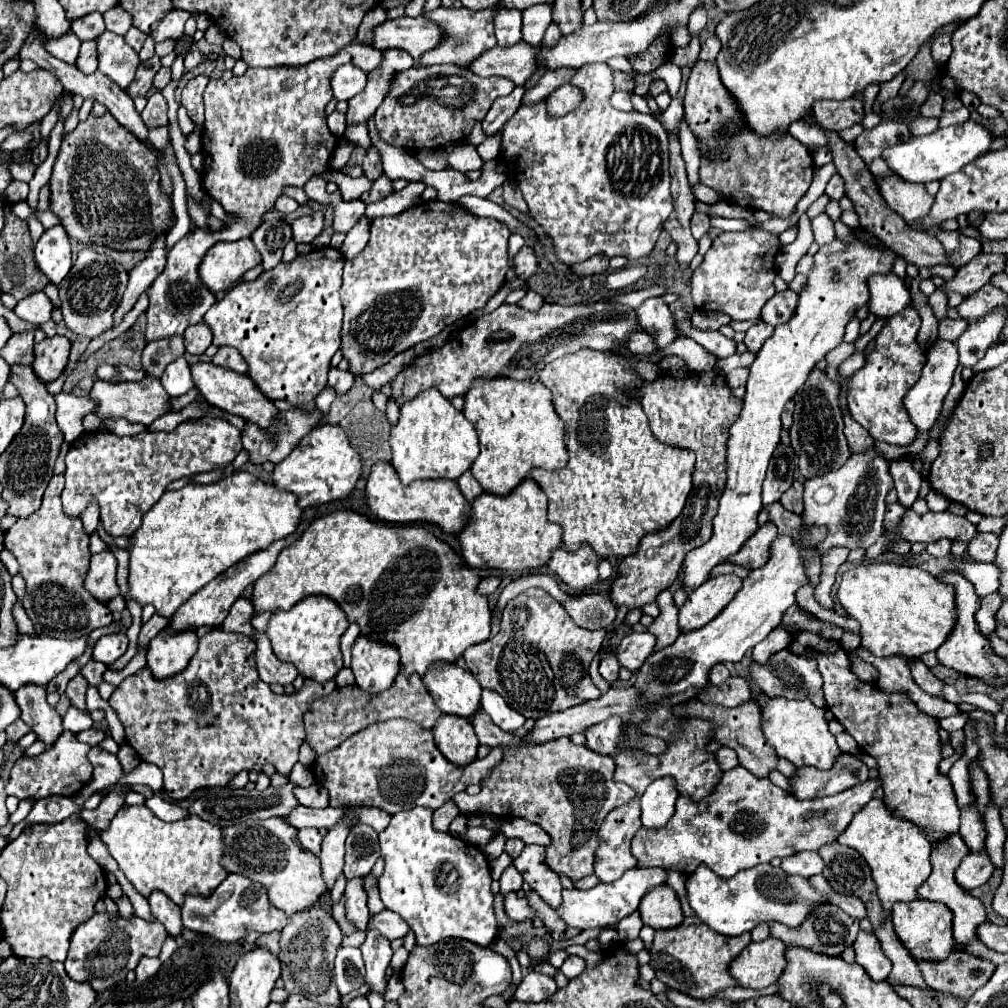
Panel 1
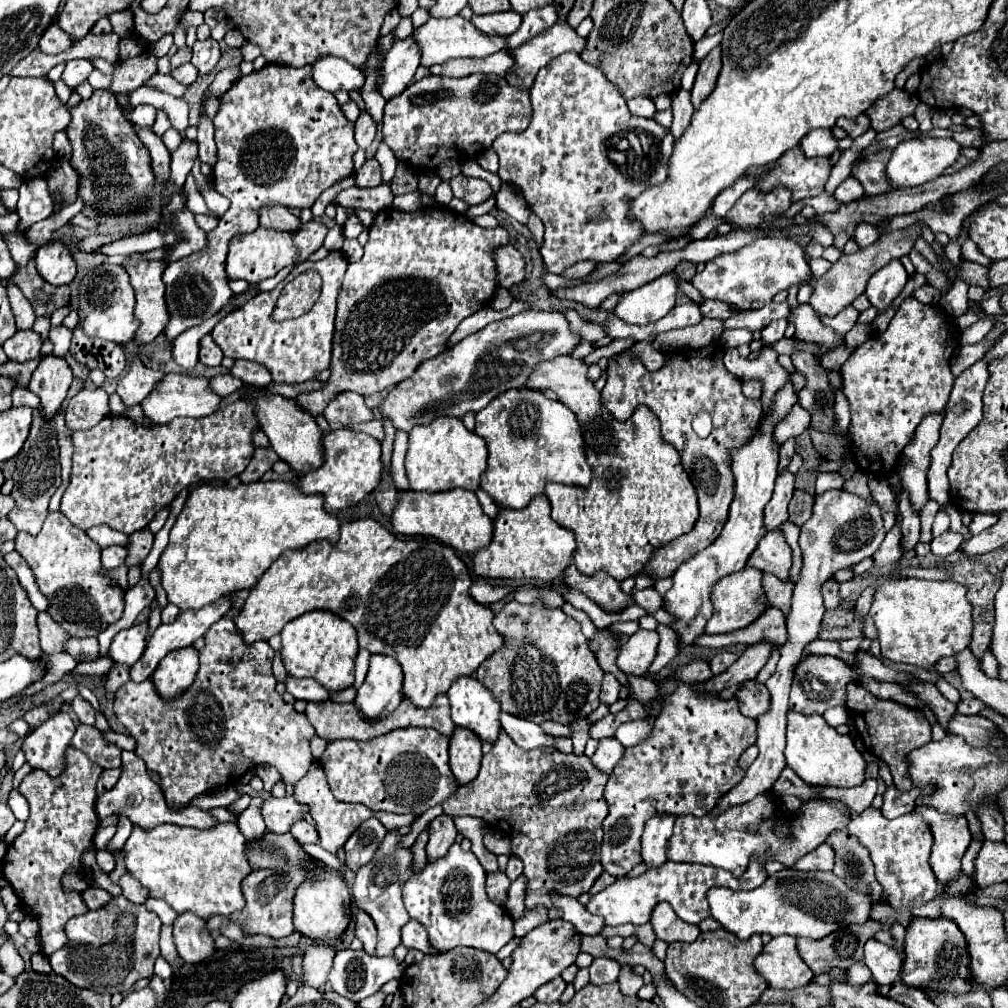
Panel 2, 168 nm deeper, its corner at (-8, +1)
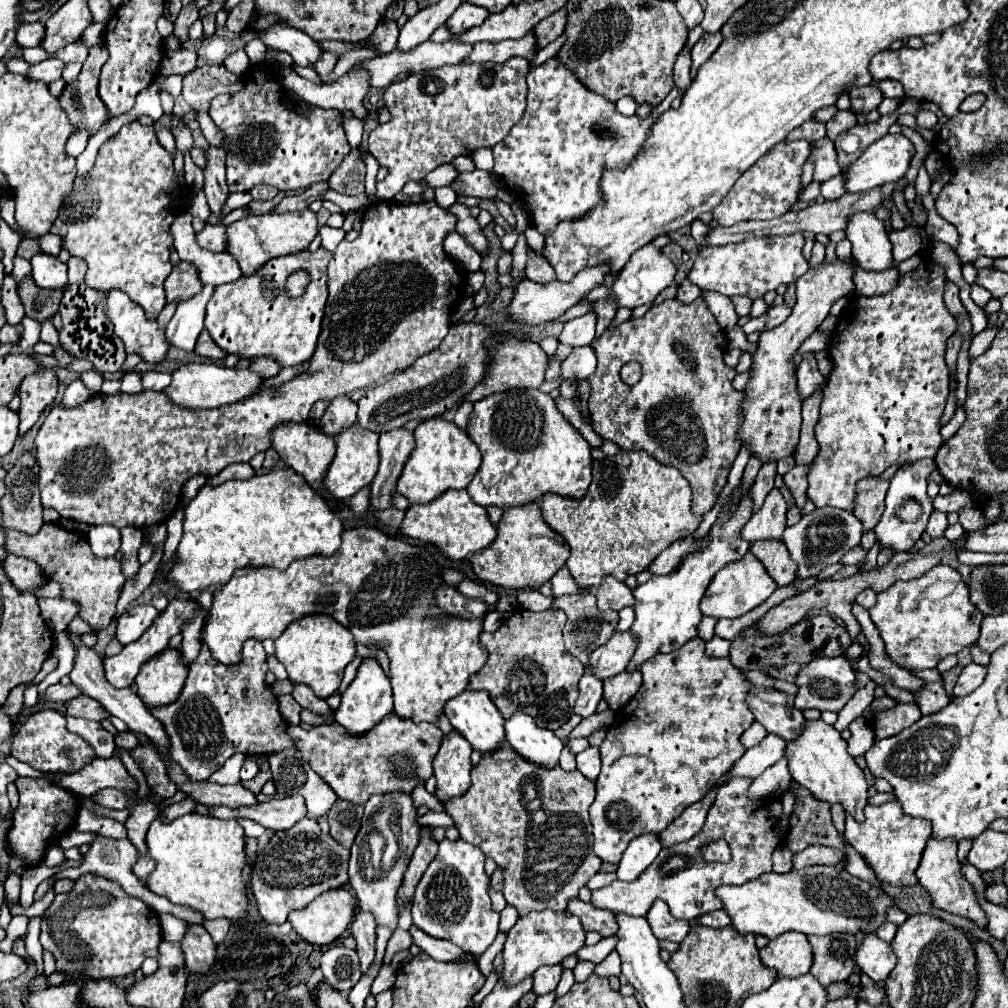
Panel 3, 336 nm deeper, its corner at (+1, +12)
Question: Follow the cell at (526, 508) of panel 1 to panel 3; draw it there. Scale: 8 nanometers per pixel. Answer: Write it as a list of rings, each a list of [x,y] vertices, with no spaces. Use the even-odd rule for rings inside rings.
[[[526,504],[504,510],[494,544],[472,556],[472,568],[482,582],[510,590],[534,590],[548,582],[566,564],[568,556],[570,548],[562,536],[556,536],[556,532],[548,528],[538,504]]]

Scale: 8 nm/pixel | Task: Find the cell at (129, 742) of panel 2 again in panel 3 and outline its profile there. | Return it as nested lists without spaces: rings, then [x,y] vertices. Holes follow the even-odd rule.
[[[132,732],[118,734],[118,736],[116,736],[116,746],[132,750],[132,748],[136,748],[136,746],[138,746],[138,738],[136,738],[136,734],[132,734]]]

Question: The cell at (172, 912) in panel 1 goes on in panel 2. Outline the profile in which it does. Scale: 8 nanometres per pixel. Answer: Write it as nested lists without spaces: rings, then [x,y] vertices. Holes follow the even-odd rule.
[[[193,913],[177,915],[173,923],[173,941],[179,957],[187,963],[205,961],[215,951],[213,937],[205,929],[205,921]]]

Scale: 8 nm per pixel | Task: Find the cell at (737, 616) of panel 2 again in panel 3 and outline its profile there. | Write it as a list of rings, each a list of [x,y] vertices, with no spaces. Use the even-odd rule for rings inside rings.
[[[748,552],[742,560],[738,560],[736,564],[730,564],[728,568],[722,568],[714,576],[714,580],[710,582],[710,586],[702,598],[700,608],[702,608],[702,614],[714,616],[714,618],[738,618],[738,616],[750,612],[752,608],[760,606],[774,590],[776,590],[776,582],[772,582],[772,578],[768,576],[762,562],[754,554]]]

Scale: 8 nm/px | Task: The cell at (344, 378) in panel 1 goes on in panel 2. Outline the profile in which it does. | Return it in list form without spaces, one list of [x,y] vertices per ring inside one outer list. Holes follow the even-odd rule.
[[[341,391],[339,395],[335,395],[335,399],[331,399],[329,405],[325,407],[323,417],[331,423],[331,429],[339,429],[339,427],[373,419],[371,409],[367,409],[363,403],[363,395],[355,391],[353,393]]]

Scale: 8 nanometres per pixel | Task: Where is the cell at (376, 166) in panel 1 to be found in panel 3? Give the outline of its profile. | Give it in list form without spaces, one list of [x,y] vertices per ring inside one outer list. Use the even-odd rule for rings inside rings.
[[[352,148],[350,154],[342,160],[342,164],[334,170],[334,174],[326,182],[330,190],[336,190],[338,194],[356,196],[364,192],[364,174],[366,174],[364,160],[360,158],[360,152]]]

